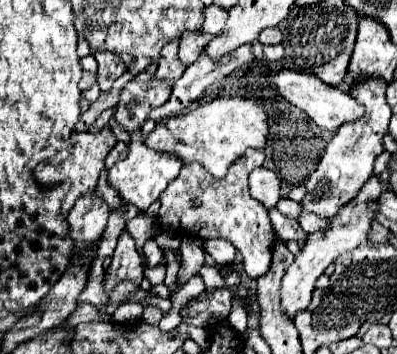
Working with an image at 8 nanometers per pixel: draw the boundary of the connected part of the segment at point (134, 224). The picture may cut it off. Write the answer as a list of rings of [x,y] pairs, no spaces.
[[[142,213],[126,224],[126,227],[128,227],[126,230],[132,235],[132,237],[134,237],[136,241],[136,249],[142,260],[144,260],[142,251],[144,243],[155,235],[158,231],[157,227],[159,227],[157,220],[150,219],[155,218],[149,217],[145,213]]]

